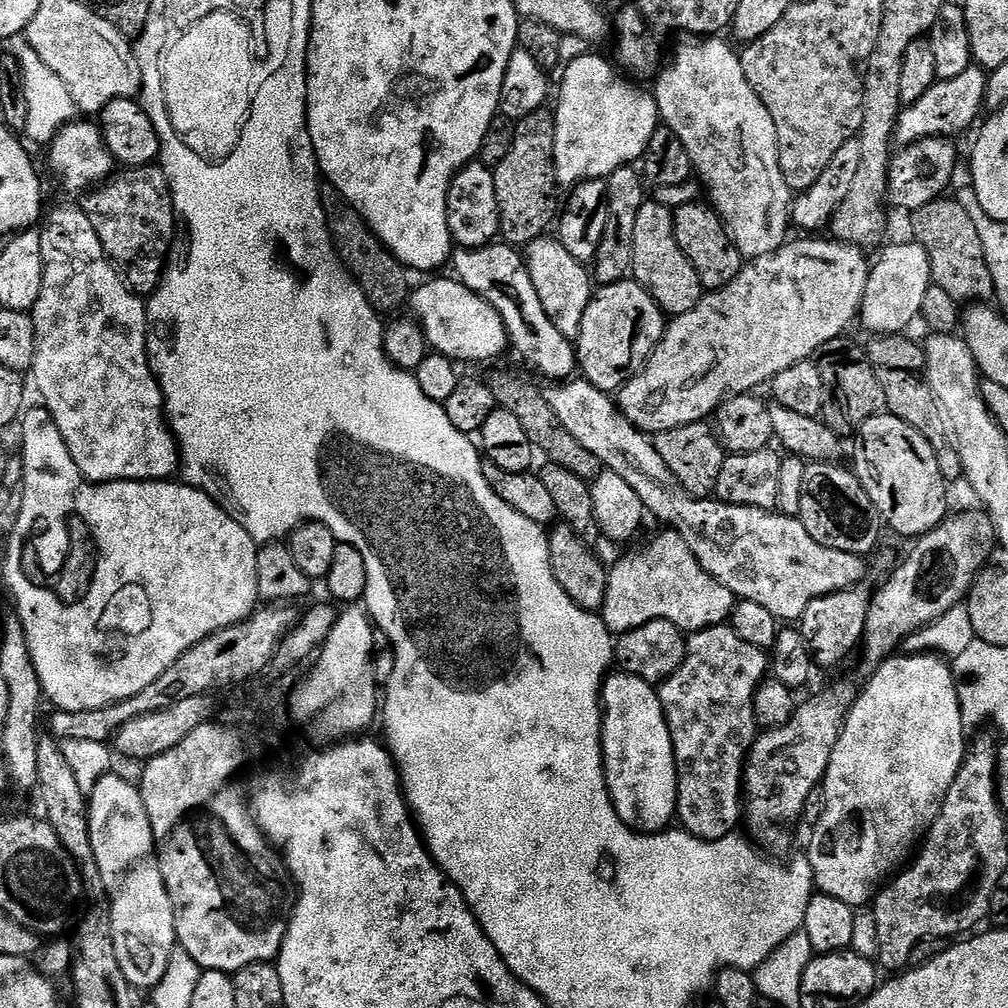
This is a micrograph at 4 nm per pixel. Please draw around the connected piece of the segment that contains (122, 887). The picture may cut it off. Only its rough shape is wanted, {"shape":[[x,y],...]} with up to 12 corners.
{"shape":[[115,774],[87,797],[90,846],[126,982],[177,948],[150,814]]}

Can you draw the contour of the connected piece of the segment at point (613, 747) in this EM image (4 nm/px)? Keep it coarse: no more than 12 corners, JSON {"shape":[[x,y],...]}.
{"shape":[[616,670],[600,745],[614,810],[641,834],[676,820],[659,691]]}

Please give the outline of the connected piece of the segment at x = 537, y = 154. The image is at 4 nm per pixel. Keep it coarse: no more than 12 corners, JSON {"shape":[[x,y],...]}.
{"shape":[[556,117],[517,119],[494,164],[500,236],[527,246],[558,216]]}

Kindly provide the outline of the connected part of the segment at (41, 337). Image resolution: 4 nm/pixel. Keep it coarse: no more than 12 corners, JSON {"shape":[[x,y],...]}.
{"shape":[[83,207],[40,230],[30,376],[93,484],[172,480],[148,309]]}

